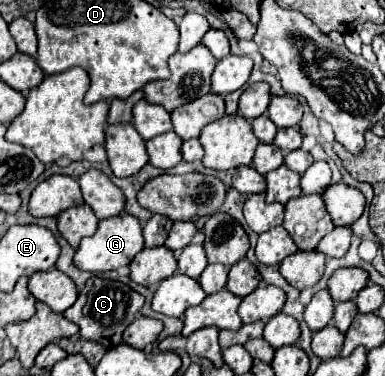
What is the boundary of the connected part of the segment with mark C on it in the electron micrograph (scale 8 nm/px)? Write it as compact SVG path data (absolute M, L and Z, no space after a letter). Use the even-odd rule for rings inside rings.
M94 276L84 284L74 306L70 306L64 312L64 318L74 322L80 328L80 338L100 342L104 348L112 348L122 342L124 328L136 318L142 304L144 304L144 298L138 292L134 292L130 286L116 280Z

